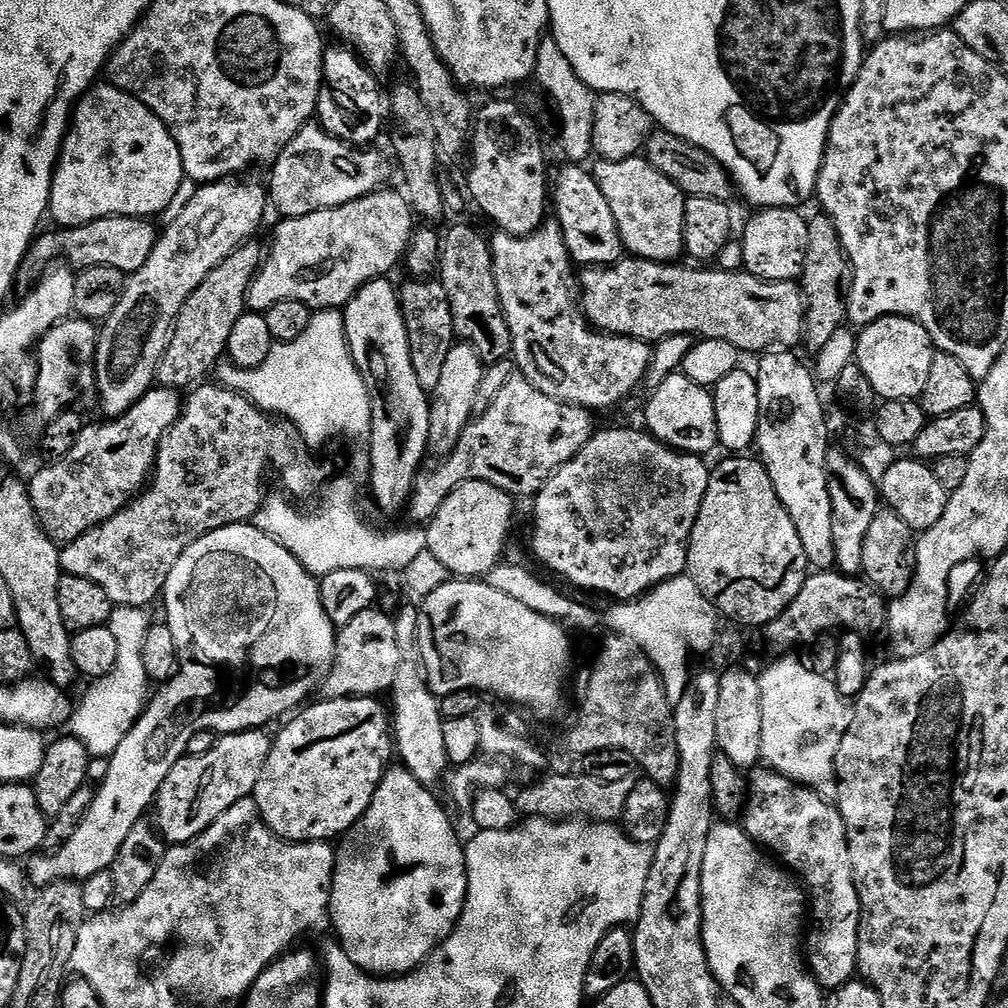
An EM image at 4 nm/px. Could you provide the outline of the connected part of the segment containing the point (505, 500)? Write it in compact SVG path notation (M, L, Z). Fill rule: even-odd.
M481 480L462 482L457 488L452 489L451 494L442 502L442 506L438 506L434 518L427 521L428 550L446 566L446 570L451 572L453 577L483 577L501 563L500 555L504 552L504 543L507 542L508 531L512 528L512 504L514 504L513 497L490 482Z

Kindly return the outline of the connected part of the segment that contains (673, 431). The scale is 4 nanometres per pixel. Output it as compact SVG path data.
M678 371L665 376L659 386L651 389L650 395L644 408L643 427L663 444L669 444L677 452L693 454L705 454L720 444L715 398L709 389Z

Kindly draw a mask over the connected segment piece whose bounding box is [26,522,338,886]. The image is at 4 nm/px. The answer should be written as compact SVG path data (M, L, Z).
M255 523L227 524L224 528L219 528L202 538L198 538L198 542L194 542L189 546L182 554L182 558L178 558L178 562L174 562L162 593L163 604L164 612L168 615L165 616L166 623L168 623L170 630L174 634L174 642L178 650L178 658L180 659L176 672L172 675L171 680L159 689L160 693L157 696L155 693L147 701L144 713L136 719L136 724L130 730L130 734L126 734L126 738L122 738L118 750L112 753L108 761L108 773L103 783L95 789L93 804L86 810L86 814L82 818L81 824L74 830L74 834L70 835L69 840L59 848L49 851L46 854L49 856L36 854L27 861L26 875L33 885L43 886L56 883L59 880L82 882L94 874L109 871L114 858L118 858L118 850L122 850L122 842L126 842L126 837L130 835L130 830L134 830L134 826L145 819L144 811L147 808L149 811L153 807L156 791L162 786L166 774L170 774L170 770L174 765L185 756L188 751L190 738L194 738L194 734L209 730L227 734L229 732L263 729L268 726L264 724L270 723L271 720L276 720L279 716L284 715L284 717L287 717L293 710L299 709L309 699L307 696L315 688L317 691L323 685L324 679L327 678L328 672L332 669L332 663L336 657L336 634L338 629L336 625L330 622L326 612L322 610L320 585L317 577L313 576L311 572L307 572L298 562L298 558L294 558L294 554L290 554L290 550L286 550L277 540L270 538L262 530L258 530Z

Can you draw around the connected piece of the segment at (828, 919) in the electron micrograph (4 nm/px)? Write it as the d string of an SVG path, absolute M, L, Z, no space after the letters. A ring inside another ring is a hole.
M767 766L751 769L747 781L748 803L744 805L742 813L743 830L755 844L771 853L785 869L791 870L798 877L810 901L810 927L806 932L806 967L821 989L840 988L850 983L857 975L858 930L860 929L860 899L854 886L848 835L840 809L831 799L823 800L820 797L823 795L817 789L798 784L790 777L774 772Z

